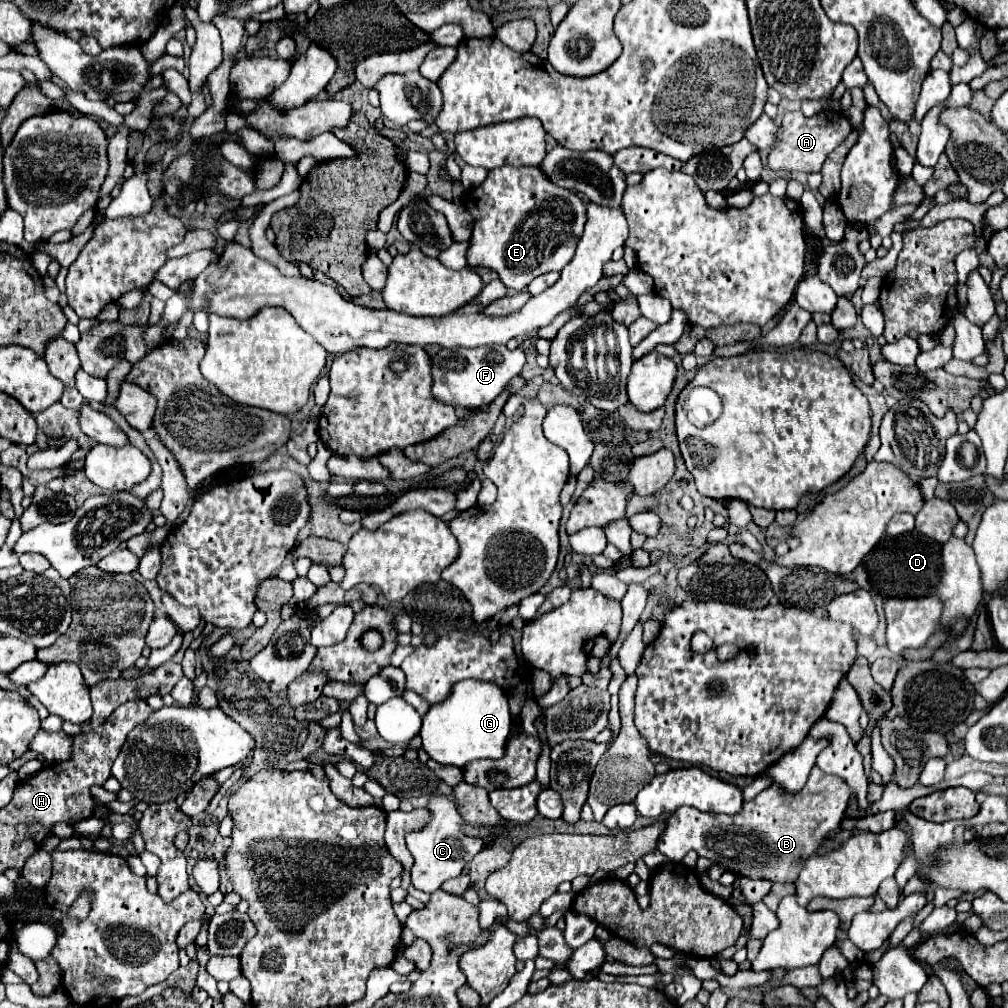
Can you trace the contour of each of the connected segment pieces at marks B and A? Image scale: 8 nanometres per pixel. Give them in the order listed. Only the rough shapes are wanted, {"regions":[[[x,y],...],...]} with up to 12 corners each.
{"regions":[[[812,768],[734,816],[682,806],[658,850],[796,882],[845,818],[850,788]],[[824,110],[788,112],[772,170],[820,172],[852,126]]]}

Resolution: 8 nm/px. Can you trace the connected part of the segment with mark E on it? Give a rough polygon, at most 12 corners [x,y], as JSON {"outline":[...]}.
{"outline":[[538,166],[466,192],[468,264],[516,292],[572,260],[582,198]]}

